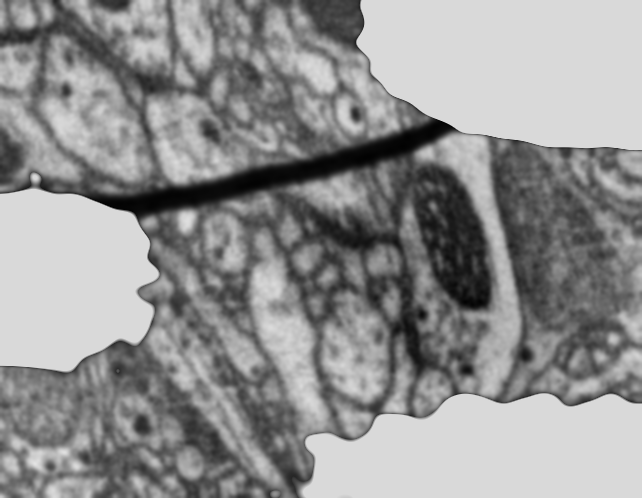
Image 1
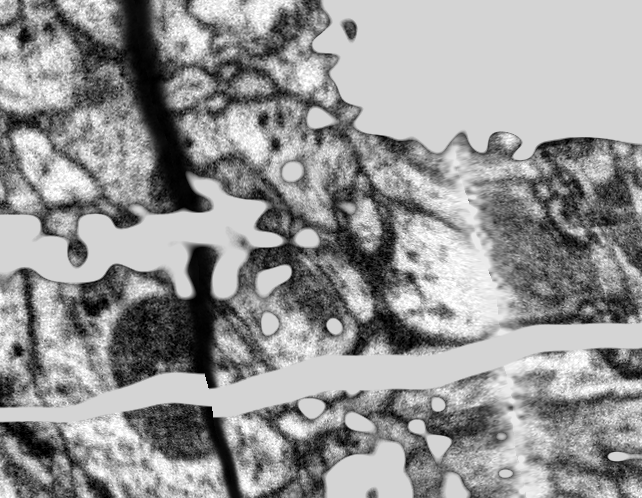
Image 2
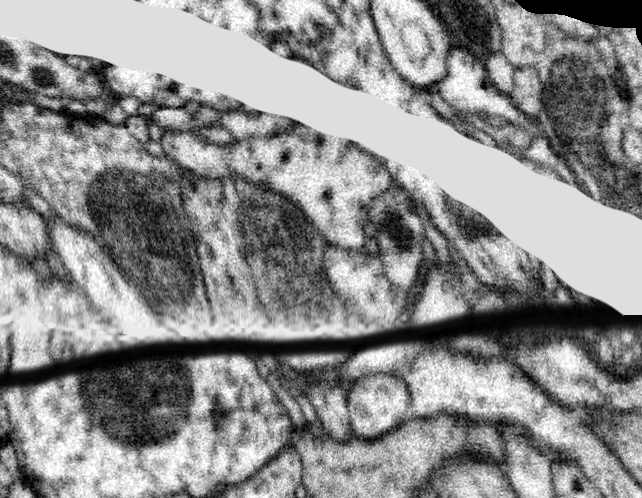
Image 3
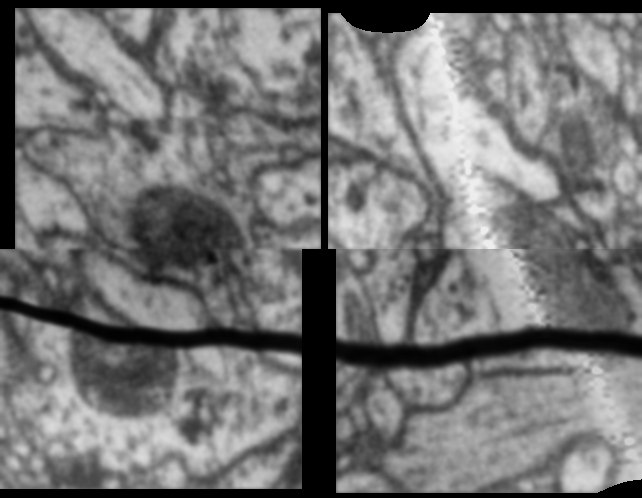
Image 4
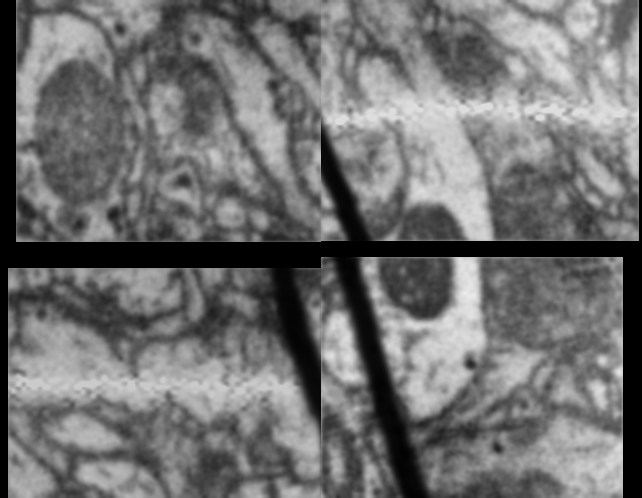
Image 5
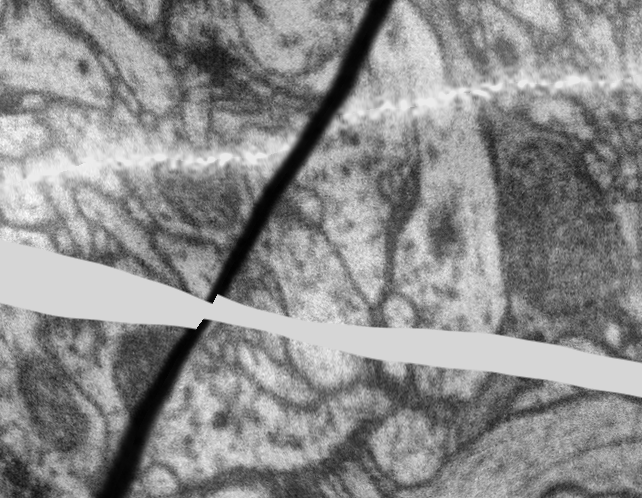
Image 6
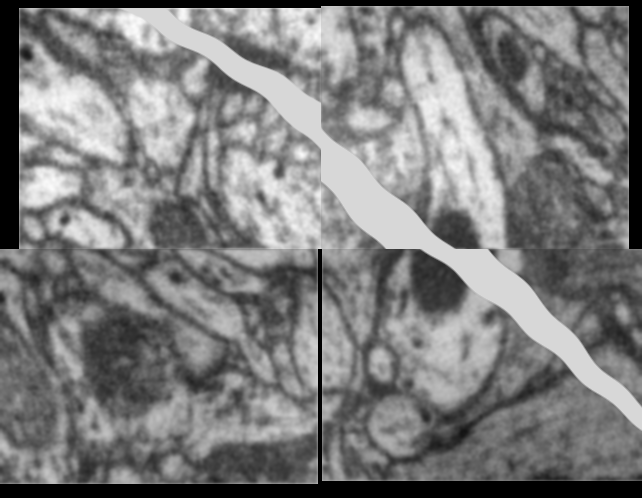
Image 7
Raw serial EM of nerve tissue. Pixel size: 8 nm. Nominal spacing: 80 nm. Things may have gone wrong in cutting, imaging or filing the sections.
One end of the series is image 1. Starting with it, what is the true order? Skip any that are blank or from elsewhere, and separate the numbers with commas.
1, 5, 7, 6, 4, 2, 3

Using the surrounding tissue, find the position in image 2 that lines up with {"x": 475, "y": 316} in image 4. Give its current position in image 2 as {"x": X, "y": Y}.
{"x": 439, "y": 279}

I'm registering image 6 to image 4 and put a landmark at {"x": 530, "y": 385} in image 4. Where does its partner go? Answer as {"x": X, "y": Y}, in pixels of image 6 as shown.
{"x": 502, "y": 434}

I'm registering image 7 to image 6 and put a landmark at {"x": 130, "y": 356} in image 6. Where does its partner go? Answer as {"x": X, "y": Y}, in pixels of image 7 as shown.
{"x": 87, "y": 327}

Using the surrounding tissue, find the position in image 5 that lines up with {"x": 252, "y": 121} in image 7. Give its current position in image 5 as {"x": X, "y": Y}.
{"x": 277, "y": 355}

